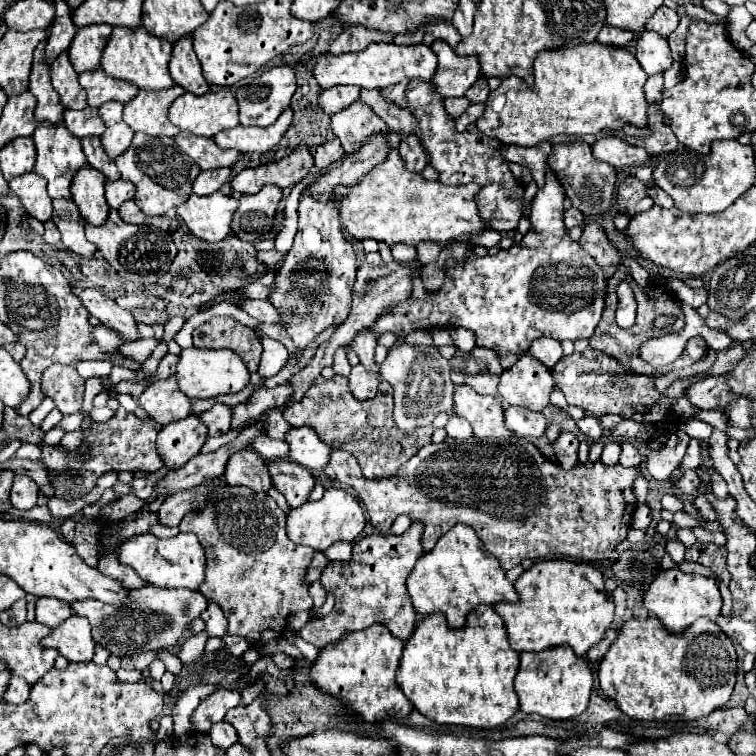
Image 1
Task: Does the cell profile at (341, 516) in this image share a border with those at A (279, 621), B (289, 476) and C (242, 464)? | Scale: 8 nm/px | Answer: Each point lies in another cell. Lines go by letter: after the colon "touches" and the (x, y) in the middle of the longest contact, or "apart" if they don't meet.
A: touches (291, 539)
B: touches (299, 505)
C: apart

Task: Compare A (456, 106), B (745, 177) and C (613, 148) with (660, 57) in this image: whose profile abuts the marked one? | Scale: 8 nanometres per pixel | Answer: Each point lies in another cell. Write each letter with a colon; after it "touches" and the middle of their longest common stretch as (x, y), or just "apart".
A: apart
B: apart
C: apart

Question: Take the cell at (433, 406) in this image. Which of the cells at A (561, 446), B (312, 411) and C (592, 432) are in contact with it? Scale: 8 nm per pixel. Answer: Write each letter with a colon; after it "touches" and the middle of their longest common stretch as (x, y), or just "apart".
A: apart
B: touches (393, 409)
C: apart

